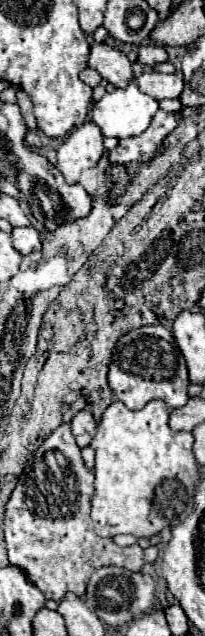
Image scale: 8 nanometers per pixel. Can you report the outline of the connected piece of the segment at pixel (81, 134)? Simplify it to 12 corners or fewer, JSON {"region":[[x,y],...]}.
{"region":[[94,122],[70,132],[58,148],[56,168],[68,184],[104,154]]}

